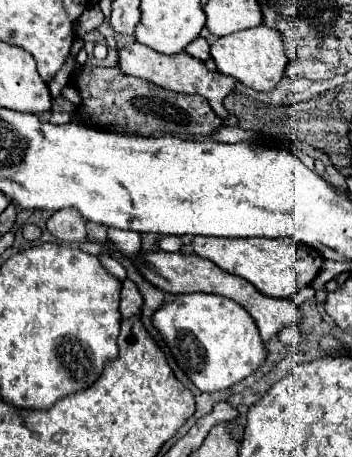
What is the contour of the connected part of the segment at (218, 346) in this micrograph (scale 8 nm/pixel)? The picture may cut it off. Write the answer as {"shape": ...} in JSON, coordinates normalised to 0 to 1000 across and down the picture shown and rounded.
{"shape":[[[582,641],[503,646],[503,650],[491,650],[491,659],[469,659],[457,667],[457,676],[435,689],[435,711],[474,746],[509,803],[582,860],[634,856],[634,851],[679,838],[685,829],[724,816],[759,781],[759,759],[753,759],[747,742],[736,737],[719,694],[679,663],[668,663],[662,654],[639,654],[628,646],[582,646]]]}

